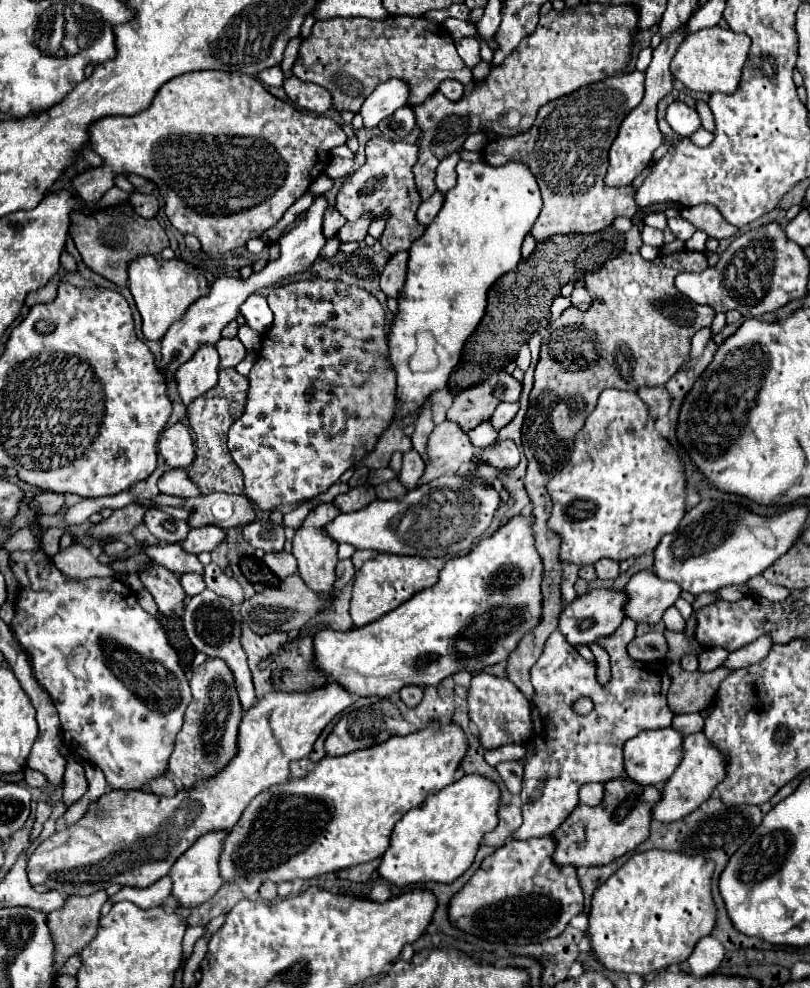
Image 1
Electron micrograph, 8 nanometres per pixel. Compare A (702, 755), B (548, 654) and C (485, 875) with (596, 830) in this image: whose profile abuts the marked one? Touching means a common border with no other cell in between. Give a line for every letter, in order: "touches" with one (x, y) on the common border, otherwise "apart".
A: touches (656, 804)
B: touches (564, 820)
C: touches (553, 855)

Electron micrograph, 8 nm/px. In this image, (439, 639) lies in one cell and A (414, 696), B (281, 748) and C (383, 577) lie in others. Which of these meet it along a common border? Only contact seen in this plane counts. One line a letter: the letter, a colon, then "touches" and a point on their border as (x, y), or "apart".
A: touches (407, 685)
B: touches (343, 686)
C: touches (404, 602)

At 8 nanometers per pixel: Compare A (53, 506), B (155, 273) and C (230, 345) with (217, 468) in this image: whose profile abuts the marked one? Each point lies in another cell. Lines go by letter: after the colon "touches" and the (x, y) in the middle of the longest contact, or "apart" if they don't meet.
A: apart
B: apart
C: touches (227, 367)

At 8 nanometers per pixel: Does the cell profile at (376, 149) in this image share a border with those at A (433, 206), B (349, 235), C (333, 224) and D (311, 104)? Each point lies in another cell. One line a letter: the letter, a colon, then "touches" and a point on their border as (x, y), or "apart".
A: touches (415, 215)
B: touches (361, 216)
C: touches (340, 213)
D: apart

